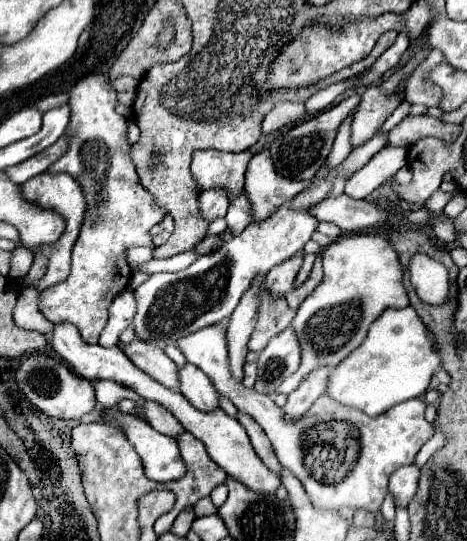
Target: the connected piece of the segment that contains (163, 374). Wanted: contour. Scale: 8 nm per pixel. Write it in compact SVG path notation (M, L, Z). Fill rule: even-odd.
M140 339L132 341L130 345L118 345L128 359L138 367L144 369L152 379L162 383L164 387L172 391L178 389L178 367L168 359L168 355L160 347L152 347L152 343L142 343Z

